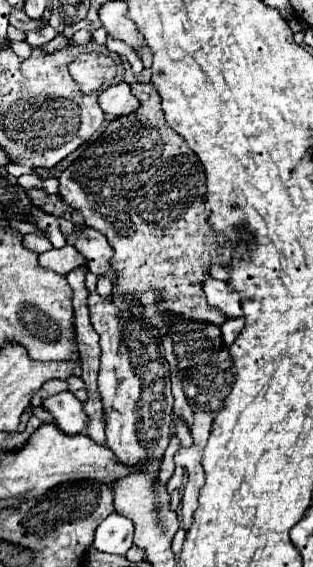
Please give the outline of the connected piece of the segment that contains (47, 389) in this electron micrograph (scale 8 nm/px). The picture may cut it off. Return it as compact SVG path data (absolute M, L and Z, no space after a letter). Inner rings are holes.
M57 378L49 380L49 382L45 382L45 384L41 386L41 390L33 396L31 406L39 406L45 398L49 398L49 396L53 396L53 394L57 394L57 392L63 392L63 390L67 390L67 388L69 388L69 386L67 386L65 380L57 380Z

